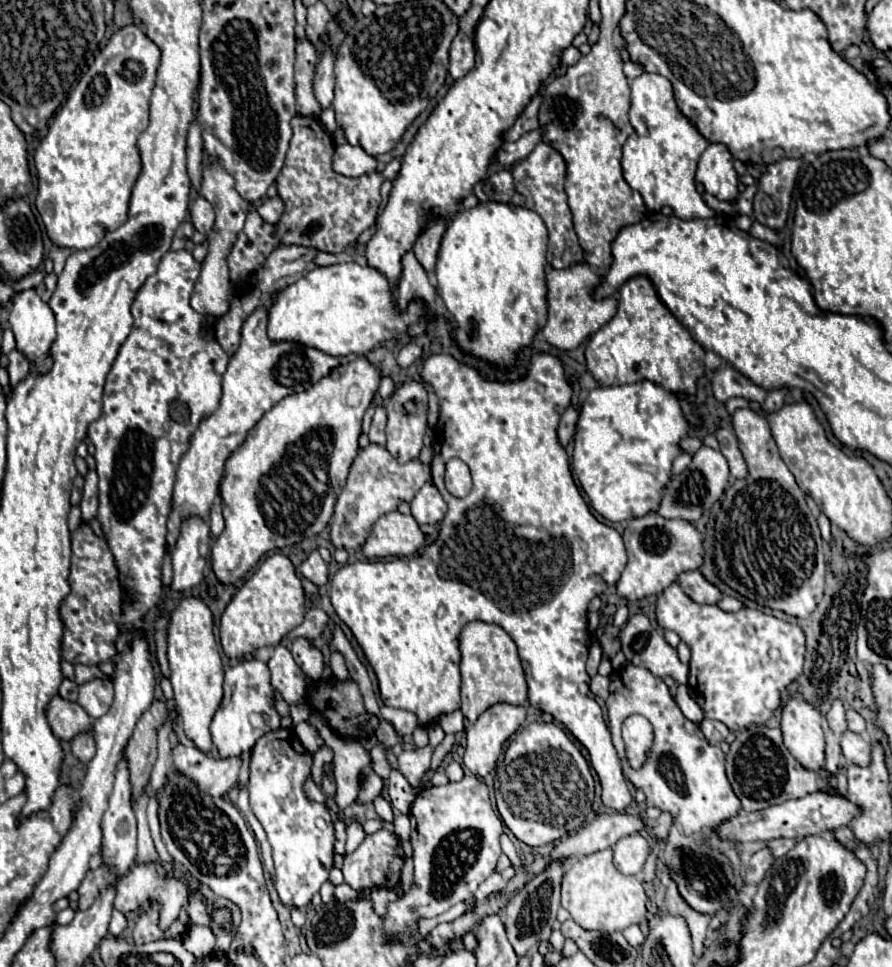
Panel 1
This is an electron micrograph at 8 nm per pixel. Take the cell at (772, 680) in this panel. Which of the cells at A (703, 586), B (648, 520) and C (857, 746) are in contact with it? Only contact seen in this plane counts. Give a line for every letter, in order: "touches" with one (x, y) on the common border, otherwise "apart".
A: touches (687, 594)
B: touches (667, 587)
C: apart

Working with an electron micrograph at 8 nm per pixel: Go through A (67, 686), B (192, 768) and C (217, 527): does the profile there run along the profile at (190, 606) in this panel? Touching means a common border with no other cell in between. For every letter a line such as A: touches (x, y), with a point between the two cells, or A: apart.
A: apart
B: touches (198, 748)
C: apart

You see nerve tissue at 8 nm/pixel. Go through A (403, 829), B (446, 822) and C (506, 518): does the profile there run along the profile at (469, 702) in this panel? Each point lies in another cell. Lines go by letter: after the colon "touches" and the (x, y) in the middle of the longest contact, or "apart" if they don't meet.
A: apart
B: apart
C: touches (511, 640)

